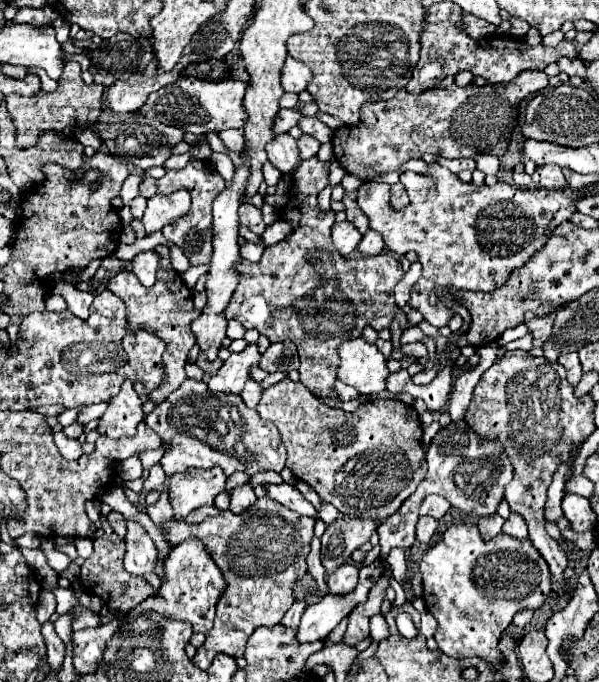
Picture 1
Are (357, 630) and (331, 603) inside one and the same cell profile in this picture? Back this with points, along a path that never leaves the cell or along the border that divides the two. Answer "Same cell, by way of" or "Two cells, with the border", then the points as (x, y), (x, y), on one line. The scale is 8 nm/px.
Two cells, with the border (347, 617), (356, 606), (366, 602), (370, 588), (383, 576), (383, 573), (387, 572)

